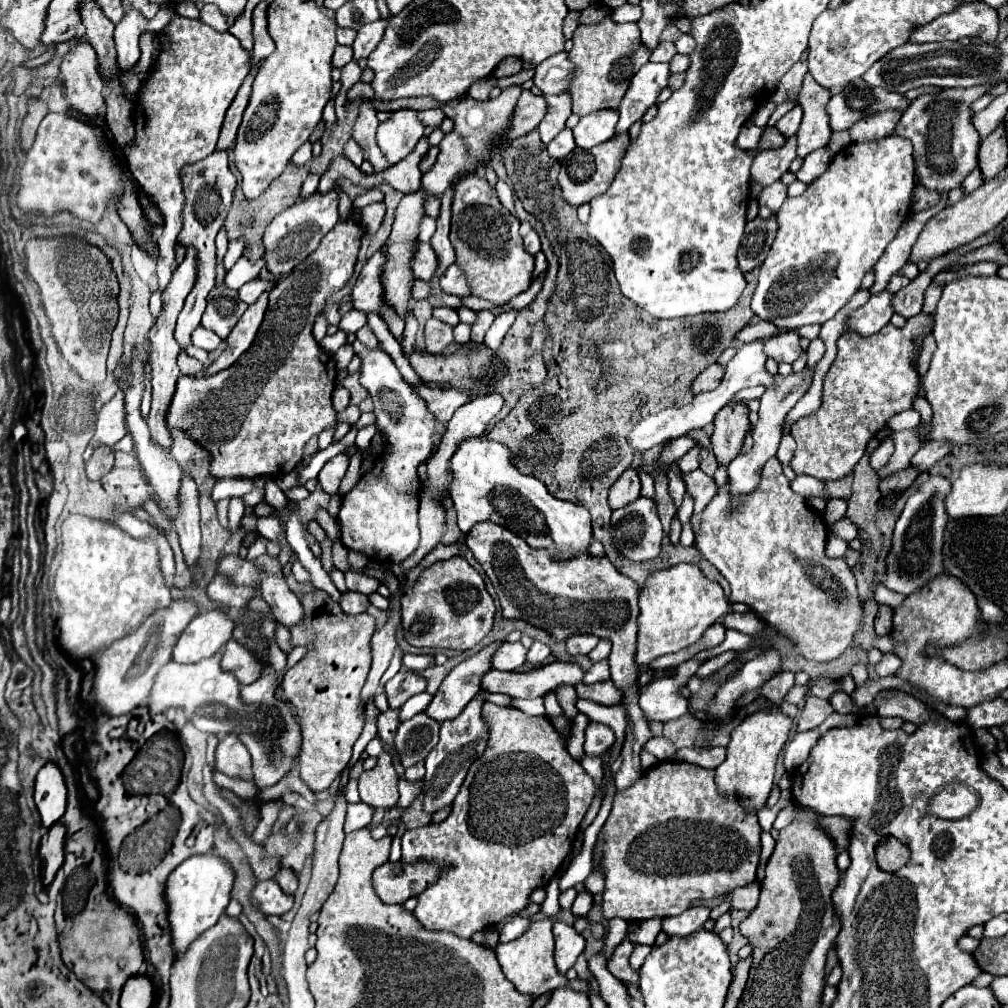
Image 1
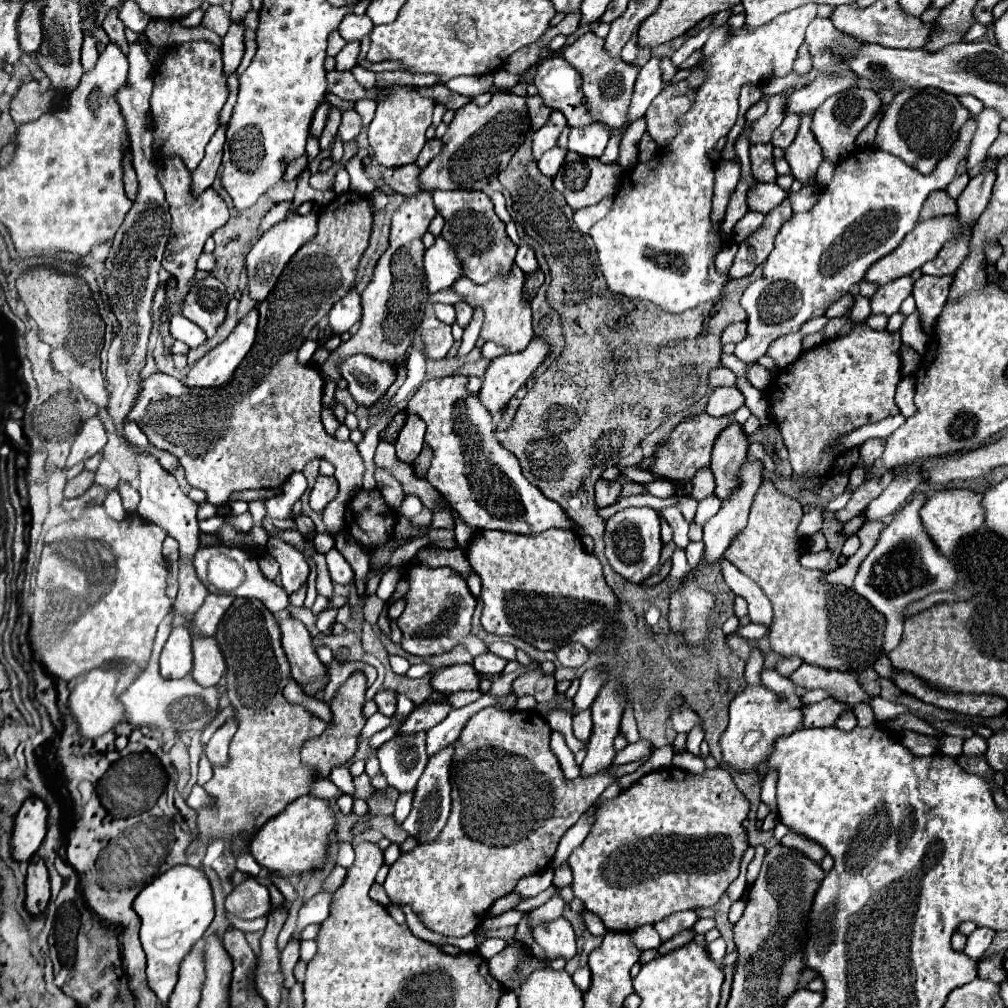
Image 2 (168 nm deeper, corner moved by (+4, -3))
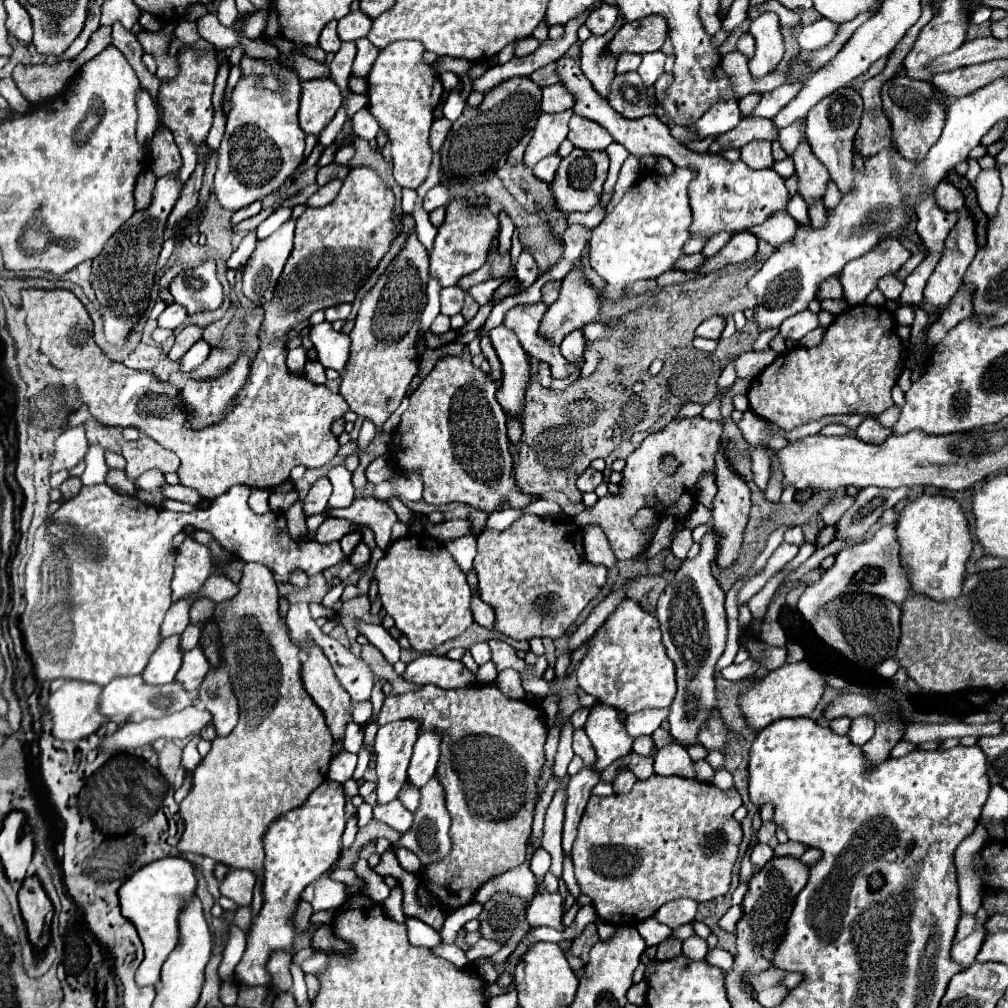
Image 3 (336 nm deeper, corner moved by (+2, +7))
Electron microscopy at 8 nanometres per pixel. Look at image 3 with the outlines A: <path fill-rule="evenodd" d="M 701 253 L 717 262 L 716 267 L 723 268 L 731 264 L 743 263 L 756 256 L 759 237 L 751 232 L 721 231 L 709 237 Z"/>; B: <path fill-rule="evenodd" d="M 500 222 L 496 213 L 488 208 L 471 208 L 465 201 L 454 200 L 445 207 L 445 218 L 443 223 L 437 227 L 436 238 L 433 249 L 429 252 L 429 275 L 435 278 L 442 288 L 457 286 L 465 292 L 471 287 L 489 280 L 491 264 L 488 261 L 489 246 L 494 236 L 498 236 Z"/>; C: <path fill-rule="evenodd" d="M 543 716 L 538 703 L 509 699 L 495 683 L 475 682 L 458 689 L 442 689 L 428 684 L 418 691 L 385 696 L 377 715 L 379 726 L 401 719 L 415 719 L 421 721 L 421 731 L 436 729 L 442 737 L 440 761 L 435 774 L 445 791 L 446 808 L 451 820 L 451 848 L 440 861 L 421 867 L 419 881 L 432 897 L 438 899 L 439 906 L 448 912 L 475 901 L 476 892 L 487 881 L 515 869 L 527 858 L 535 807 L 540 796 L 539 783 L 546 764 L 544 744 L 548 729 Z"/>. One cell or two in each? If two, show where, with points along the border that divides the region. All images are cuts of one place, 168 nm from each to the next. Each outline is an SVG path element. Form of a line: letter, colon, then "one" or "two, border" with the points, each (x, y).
A: two, border (735, 232), (722, 246), (712, 259)
B: two, border (487, 261), (475, 270), (463, 275), (456, 282), (457, 285)
C: one

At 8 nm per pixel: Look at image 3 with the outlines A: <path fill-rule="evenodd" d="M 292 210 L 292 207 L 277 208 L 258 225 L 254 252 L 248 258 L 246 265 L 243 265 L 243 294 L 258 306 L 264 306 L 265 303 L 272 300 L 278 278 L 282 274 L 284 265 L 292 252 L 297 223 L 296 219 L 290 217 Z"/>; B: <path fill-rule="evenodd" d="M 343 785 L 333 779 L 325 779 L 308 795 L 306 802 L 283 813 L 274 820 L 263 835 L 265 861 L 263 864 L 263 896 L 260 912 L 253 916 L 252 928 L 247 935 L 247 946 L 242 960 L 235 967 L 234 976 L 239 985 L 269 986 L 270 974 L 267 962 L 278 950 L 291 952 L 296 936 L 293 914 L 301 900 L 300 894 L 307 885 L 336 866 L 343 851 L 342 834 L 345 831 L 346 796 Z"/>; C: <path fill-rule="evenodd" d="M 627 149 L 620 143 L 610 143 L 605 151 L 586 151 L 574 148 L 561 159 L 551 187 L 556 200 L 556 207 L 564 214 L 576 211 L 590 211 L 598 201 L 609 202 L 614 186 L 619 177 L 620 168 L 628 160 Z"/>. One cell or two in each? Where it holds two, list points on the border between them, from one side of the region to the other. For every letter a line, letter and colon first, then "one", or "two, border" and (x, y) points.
A: two, border (290, 218), (271, 233), (257, 240)
B: one
C: two, border (605, 151), (608, 158), (608, 169), (606, 179), (602, 185), (601, 200)

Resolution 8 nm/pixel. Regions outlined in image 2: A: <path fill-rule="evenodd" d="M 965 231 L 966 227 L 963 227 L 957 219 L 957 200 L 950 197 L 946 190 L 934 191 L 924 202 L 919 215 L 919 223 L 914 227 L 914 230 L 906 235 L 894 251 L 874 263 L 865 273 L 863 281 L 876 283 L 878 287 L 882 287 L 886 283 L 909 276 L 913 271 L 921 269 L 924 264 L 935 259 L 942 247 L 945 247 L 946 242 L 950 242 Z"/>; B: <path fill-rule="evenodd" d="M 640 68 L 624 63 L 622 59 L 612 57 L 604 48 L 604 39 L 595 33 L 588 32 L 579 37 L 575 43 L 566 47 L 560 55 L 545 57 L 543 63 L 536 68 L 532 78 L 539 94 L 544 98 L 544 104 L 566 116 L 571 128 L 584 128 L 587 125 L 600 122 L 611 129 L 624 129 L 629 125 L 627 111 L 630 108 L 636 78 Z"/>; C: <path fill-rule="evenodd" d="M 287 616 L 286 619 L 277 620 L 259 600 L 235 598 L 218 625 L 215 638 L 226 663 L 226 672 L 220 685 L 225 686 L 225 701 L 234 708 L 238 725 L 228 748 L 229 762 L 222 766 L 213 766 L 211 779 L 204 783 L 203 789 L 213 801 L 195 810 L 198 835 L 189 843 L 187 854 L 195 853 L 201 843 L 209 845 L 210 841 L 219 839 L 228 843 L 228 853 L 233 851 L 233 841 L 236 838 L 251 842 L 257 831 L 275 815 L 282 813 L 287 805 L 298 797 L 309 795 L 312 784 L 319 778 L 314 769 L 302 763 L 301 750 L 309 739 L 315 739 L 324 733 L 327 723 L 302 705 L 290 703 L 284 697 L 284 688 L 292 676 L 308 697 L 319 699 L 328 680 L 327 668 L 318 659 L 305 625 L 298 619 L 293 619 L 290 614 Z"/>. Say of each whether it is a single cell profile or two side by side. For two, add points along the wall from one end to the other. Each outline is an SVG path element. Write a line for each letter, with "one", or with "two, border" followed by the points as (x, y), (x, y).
A: two, border (956, 215), (946, 214), (919, 220)
B: two, border (559, 55), (579, 72), (584, 102), (589, 114), (596, 122)
C: two, border (279, 620), (281, 647), (287, 658), (291, 675)

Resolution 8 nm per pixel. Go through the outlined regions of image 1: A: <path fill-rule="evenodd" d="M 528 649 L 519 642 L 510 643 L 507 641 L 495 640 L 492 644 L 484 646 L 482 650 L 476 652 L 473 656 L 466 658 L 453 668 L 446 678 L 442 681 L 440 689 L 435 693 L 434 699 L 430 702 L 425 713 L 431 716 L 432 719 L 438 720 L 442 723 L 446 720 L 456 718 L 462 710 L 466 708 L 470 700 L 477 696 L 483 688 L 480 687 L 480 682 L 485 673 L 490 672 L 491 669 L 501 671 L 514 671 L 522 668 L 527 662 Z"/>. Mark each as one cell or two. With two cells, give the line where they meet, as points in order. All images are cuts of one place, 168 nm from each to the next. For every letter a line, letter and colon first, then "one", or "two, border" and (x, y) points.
A: two, border (503, 641), (490, 658), (491, 668)

